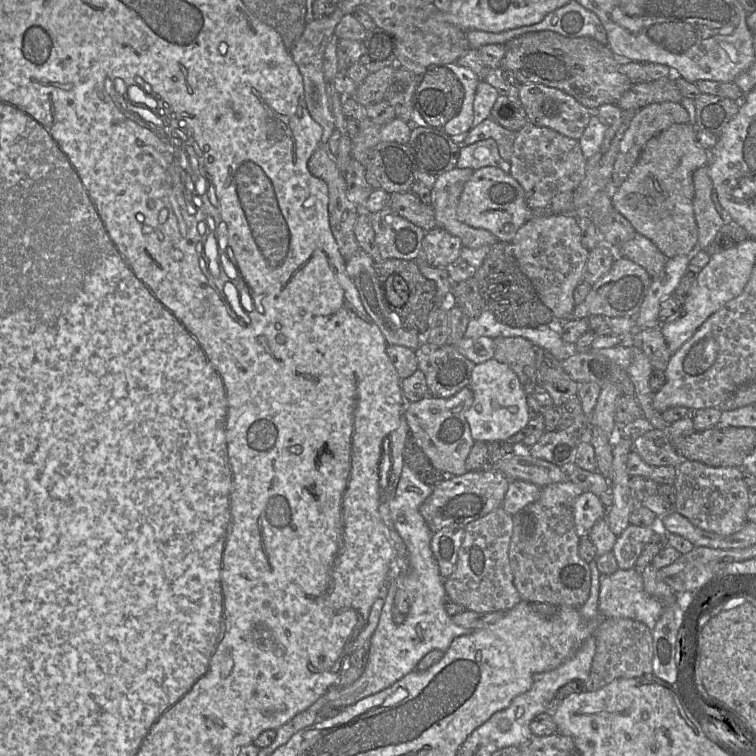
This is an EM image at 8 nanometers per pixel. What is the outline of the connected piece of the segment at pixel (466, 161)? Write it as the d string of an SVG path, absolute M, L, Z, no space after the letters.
M486 139L469 146L461 146L456 168L478 170L483 167L499 168L510 174L510 162L503 160L499 154L497 143Z

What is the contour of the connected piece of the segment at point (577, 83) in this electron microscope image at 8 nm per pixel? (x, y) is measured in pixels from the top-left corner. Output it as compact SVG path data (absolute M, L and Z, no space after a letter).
M540 31L508 41L501 68L509 71L519 85L542 84L559 89L594 112L604 104L616 104L632 86L629 78L620 72L620 66L609 46L593 38L567 38L556 32Z

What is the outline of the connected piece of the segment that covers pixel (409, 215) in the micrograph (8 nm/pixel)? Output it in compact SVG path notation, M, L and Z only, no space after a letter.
M410 191L390 194L389 207L394 210L399 216L412 222L426 232L437 227L433 207L431 205L422 203L421 200Z

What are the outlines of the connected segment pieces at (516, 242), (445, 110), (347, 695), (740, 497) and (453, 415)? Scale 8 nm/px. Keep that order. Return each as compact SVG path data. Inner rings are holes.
M534 213L516 233L511 245L521 271L529 278L540 300L551 310L558 322L571 318L575 288L583 281L588 253L581 239L576 216Z
M444 66L430 67L419 78L413 108L429 126L443 128L460 112L464 93L452 71Z
M404 464L396 487L395 495L389 503L389 508L394 526L408 550L409 570L404 574L398 574L398 576L396 576L396 580L391 577L388 582L388 593L385 598L385 604L380 615L378 626L370 639L369 658L363 674L355 682L348 686L330 688L326 692L326 704L328 704L328 706L344 709L365 697L390 687L399 679L414 671L419 661L427 653L432 650L441 650L445 652L455 638L468 635L473 631L456 625L445 608L447 602L449 601L444 588L445 579L440 575L438 563L430 546L431 538L434 533L431 532L419 511L421 505L431 495L432 491L433 487L423 483L415 475L415 473L406 464ZM398 587L403 588L408 593L410 599L410 611L401 624L394 623L392 613Z
M686 460L676 467L674 510L693 526L706 532L727 536L738 532L747 523L749 488L739 467L710 467L698 461Z
M464 387L450 398L425 397L407 403L404 417L412 438L427 456L431 464L446 476L460 476L468 472L466 459L474 444L466 412L473 403L473 392Z

